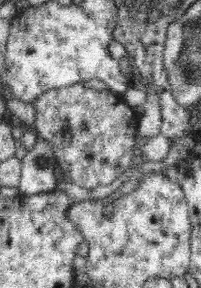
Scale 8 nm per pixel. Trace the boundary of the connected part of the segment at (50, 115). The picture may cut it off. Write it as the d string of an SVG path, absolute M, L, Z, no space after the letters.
M79 83L45 93L33 106L36 110L35 134L51 144L59 178L69 178L71 183L90 190L99 185L111 185L133 164L136 155L133 145L136 143L139 118L122 95L113 94L110 90L98 91L91 86L87 89L83 83Z

